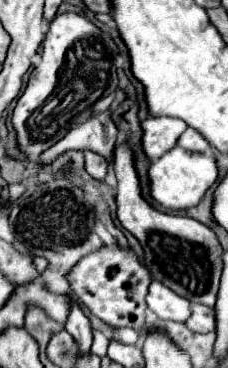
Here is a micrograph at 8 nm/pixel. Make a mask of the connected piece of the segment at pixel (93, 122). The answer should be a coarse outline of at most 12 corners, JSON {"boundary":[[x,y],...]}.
{"boundary":[[109,112],[85,120],[37,158],[91,150],[111,164],[117,128]]}

